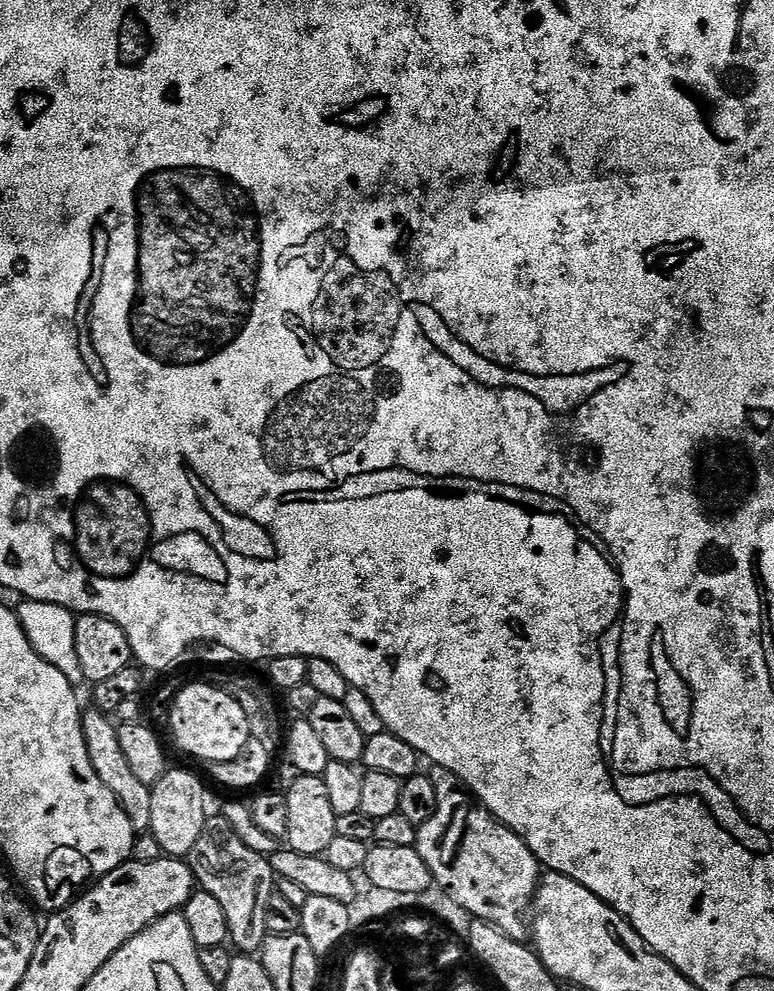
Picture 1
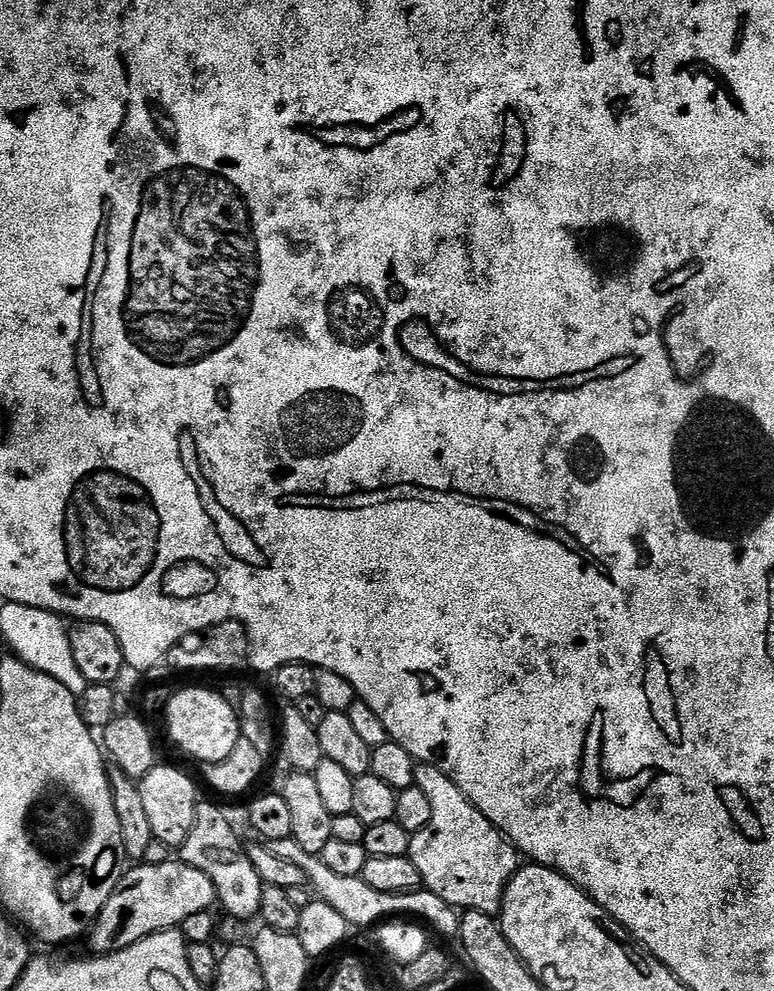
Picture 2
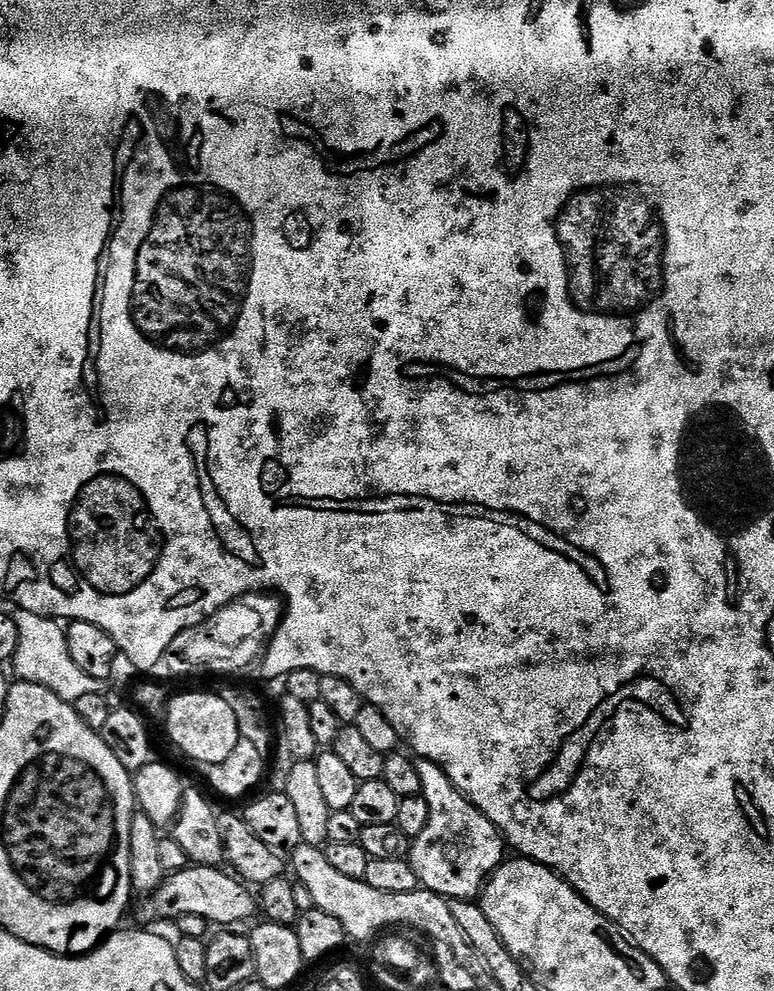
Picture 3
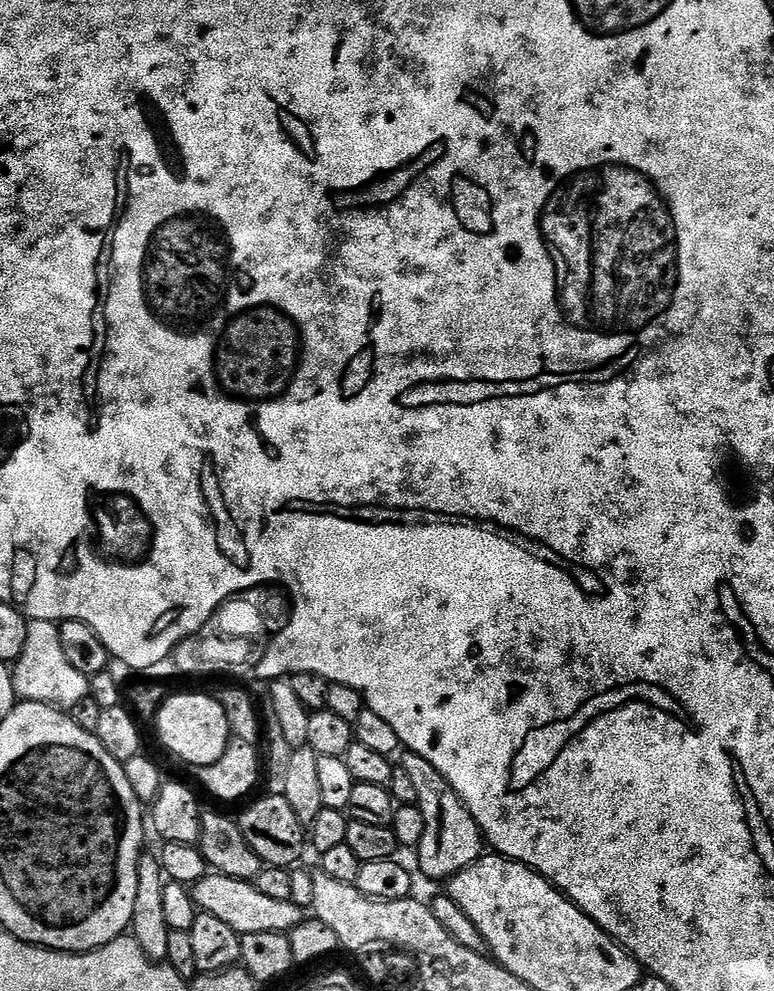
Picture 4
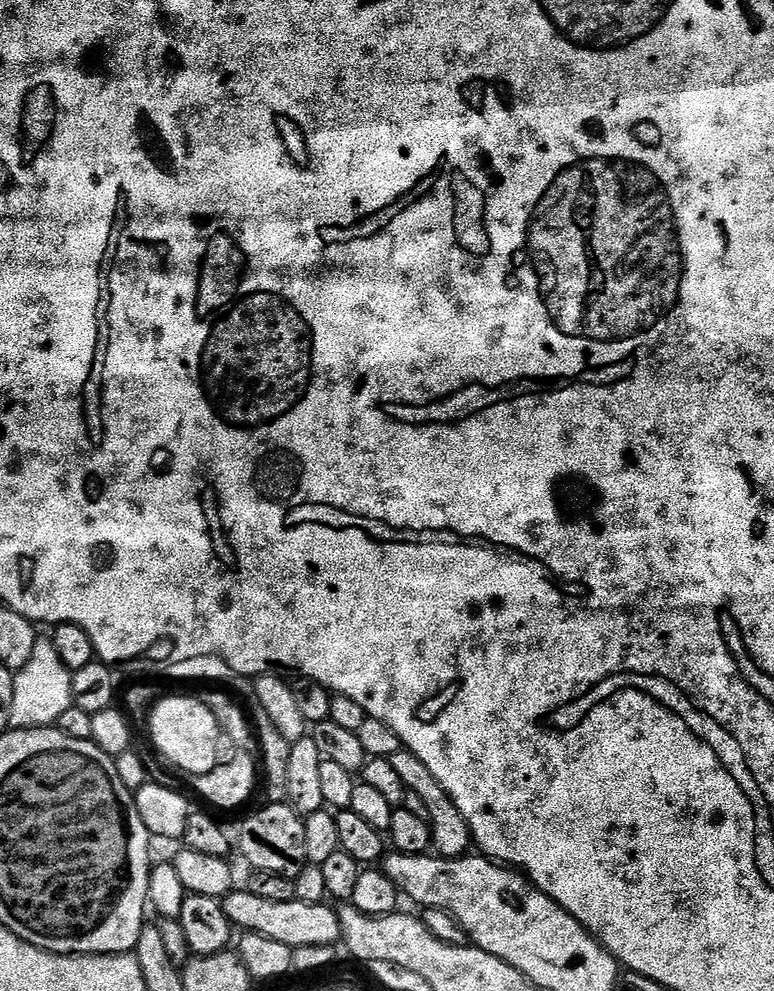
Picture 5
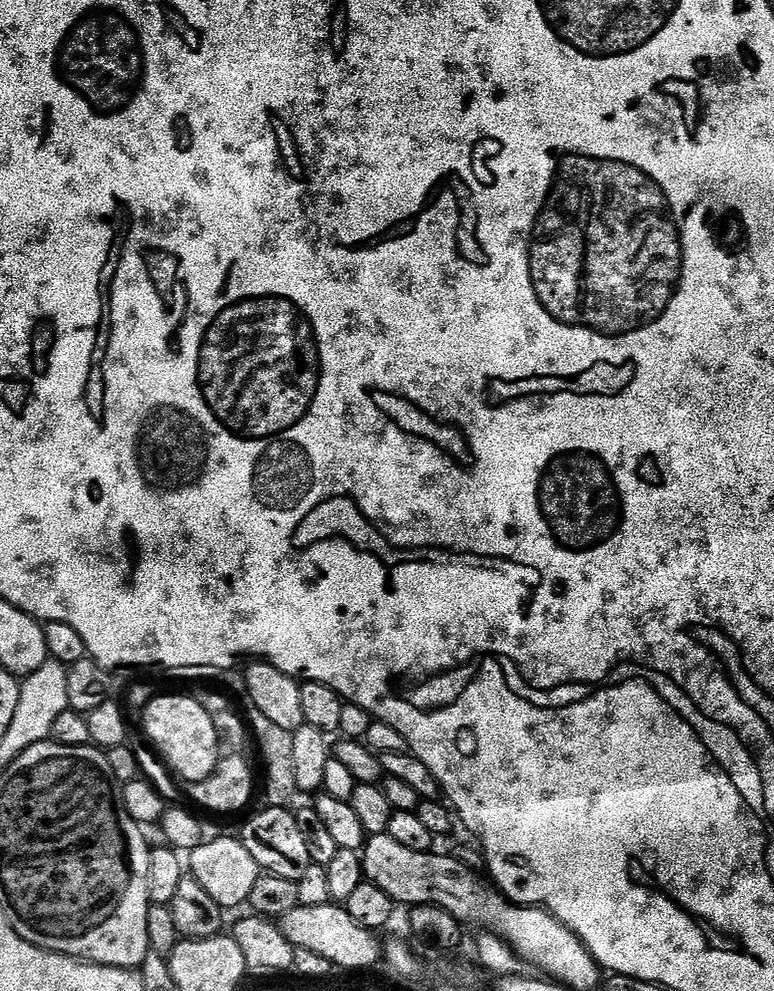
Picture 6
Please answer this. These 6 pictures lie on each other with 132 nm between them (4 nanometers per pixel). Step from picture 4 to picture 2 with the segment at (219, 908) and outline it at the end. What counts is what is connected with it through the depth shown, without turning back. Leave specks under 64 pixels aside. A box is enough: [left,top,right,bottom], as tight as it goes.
[90,858,216,954]

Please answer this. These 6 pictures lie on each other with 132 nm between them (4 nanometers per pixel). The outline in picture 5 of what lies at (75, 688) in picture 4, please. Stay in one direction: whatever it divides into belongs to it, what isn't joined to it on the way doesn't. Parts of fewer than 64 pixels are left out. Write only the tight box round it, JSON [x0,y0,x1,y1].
[8,638,74,728]

